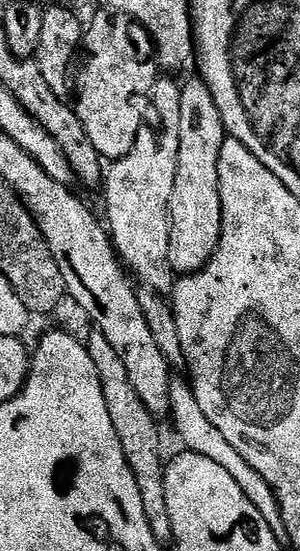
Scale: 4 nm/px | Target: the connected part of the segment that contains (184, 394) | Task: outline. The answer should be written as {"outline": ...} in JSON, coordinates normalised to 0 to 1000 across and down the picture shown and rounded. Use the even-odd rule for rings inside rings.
{"outline":[[[587,688],[573,693],[567,757],[570,762],[587,762],[587,779],[600,784],[603,797],[627,806],[617,809],[637,820],[687,826],[687,833],[713,833],[713,840],[753,848],[753,855],[767,855],[767,862],[780,862],[793,884],[807,884],[807,891],[827,900],[833,913],[847,913],[847,920],[860,920],[860,927],[873,927],[880,938],[930,940],[933,913],[920,904],[920,893],[893,880],[873,862],[860,862],[860,855],[847,855],[847,848],[833,848],[833,840],[820,840],[820,833],[807,833],[807,826],[793,826],[793,819],[780,819],[780,811],[753,800],[740,782],[727,782],[727,775],[713,775],[713,768],[700,768],[700,760],[687,760],[673,739],[660,739],[640,701],[623,690]]]}

